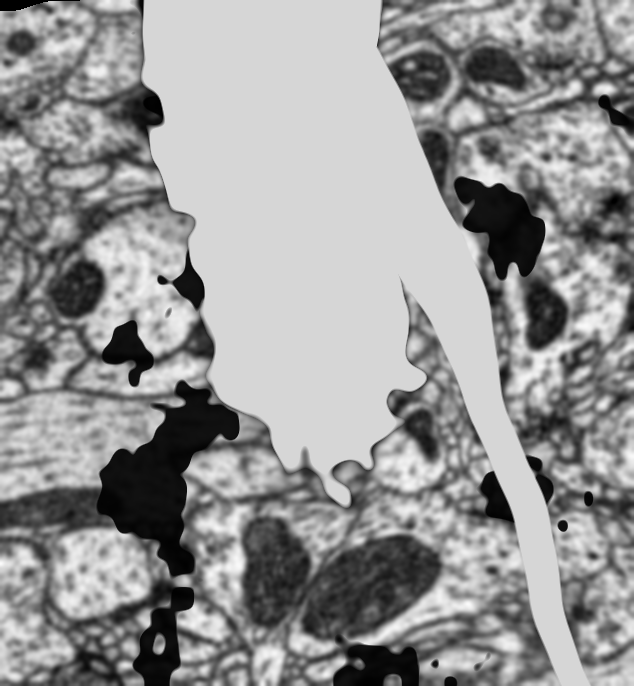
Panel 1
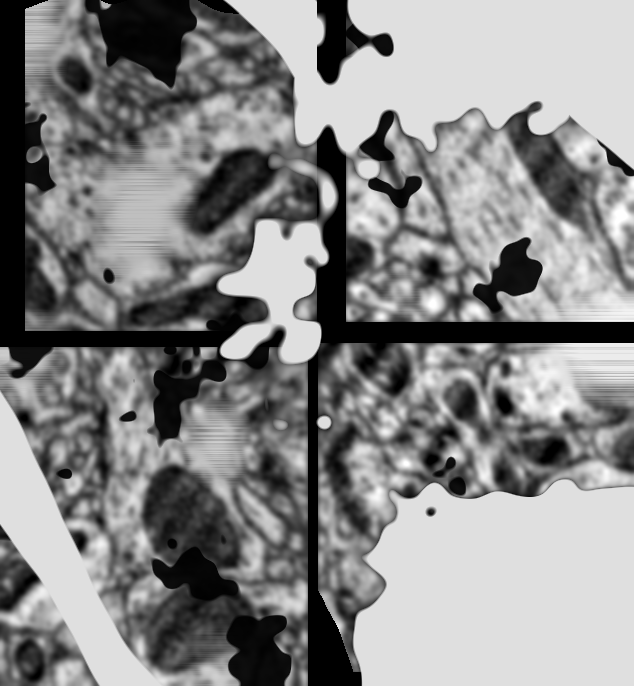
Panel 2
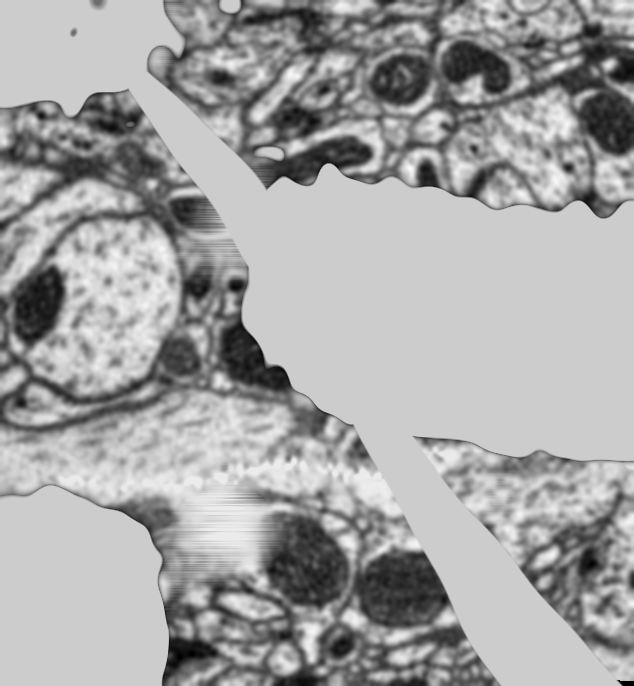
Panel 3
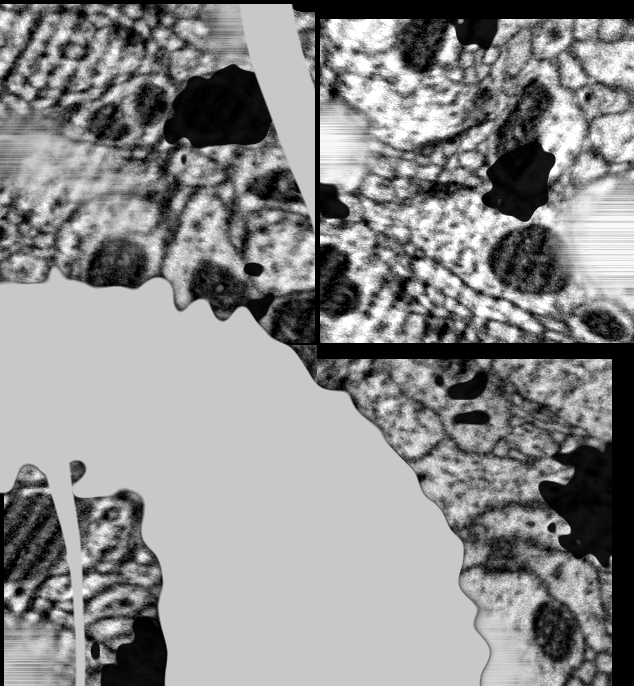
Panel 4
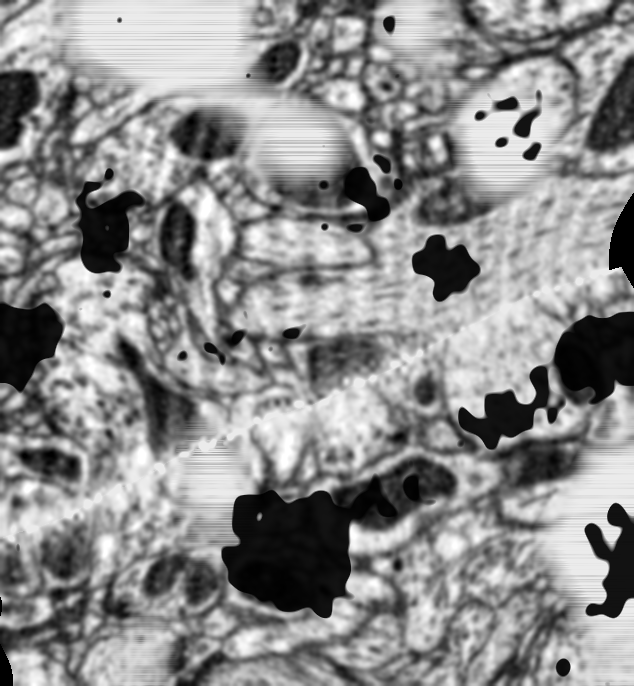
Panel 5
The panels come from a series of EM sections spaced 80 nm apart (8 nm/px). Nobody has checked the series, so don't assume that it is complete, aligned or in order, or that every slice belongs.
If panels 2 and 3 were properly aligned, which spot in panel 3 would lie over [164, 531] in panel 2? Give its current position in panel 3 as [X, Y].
[401, 568]

